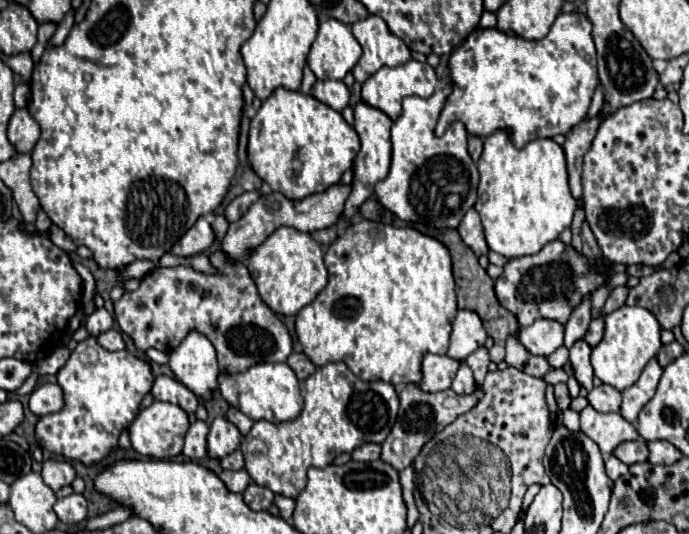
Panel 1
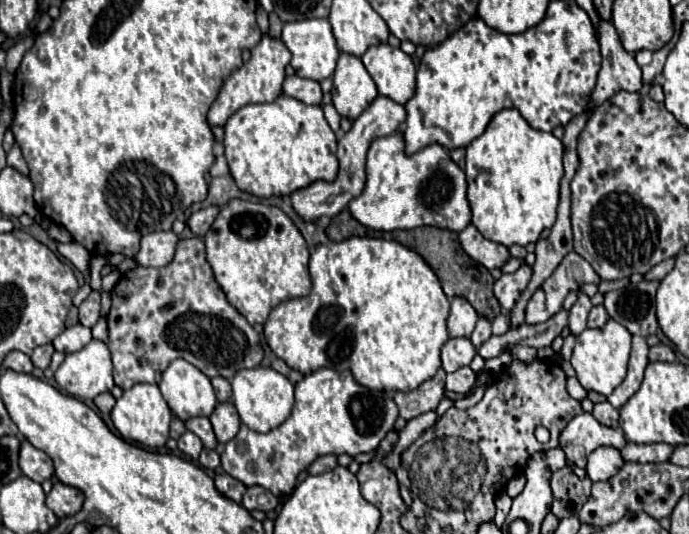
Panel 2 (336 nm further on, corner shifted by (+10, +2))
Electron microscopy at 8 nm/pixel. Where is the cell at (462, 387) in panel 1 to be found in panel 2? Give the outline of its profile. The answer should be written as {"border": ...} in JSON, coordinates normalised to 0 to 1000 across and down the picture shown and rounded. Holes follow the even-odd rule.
{"border":[[[671,687],[671,691],[647,702],[647,728],[676,740],[685,728],[688,713],[691,713],[691,699],[682,687]]]}

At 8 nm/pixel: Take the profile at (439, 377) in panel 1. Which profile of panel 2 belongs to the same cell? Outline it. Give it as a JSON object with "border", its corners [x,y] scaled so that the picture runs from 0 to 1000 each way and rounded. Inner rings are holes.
{"border":[[[679,631],[650,635],[642,650],[642,691],[647,699],[656,699],[673,684],[682,684],[688,665],[691,665],[691,650],[682,642]]]}

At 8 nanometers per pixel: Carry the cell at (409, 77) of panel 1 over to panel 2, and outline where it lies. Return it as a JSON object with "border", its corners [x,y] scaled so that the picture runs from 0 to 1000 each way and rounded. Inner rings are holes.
{"border":[[[563,81],[540,84],[528,103],[525,118],[543,148],[549,174],[572,185],[575,193],[589,193],[604,170],[604,125],[581,88],[566,88]]]}

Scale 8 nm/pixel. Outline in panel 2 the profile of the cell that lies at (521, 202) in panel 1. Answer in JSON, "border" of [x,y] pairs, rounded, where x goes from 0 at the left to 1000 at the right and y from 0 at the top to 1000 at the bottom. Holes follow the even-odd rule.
{"border":[[[729,204],[708,230],[705,245],[676,275],[676,339],[679,376],[685,391],[685,421],[711,451],[740,459],[778,455],[790,429],[798,429],[807,410],[813,335],[819,331],[816,313],[819,275],[816,264],[801,249],[772,242],[752,204]]]}

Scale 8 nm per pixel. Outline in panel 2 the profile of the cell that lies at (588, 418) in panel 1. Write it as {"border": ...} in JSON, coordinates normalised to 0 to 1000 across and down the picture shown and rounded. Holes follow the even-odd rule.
{"border":[[[842,773],[836,777],[813,811],[813,837],[819,841],[819,848],[824,852],[827,867],[845,871],[848,856],[853,856],[865,837],[894,837],[903,841],[909,833],[909,818],[903,811],[903,803],[888,803],[888,800],[877,800],[871,796],[859,773]],[[845,841],[845,856],[833,852],[833,845]]]}

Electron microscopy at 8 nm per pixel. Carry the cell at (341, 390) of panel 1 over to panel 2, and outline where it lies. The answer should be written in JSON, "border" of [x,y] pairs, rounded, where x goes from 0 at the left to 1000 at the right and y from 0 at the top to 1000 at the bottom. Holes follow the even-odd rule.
{"border":[[[464,687],[430,717],[430,755],[421,781],[389,811],[372,811],[348,796],[345,815],[319,845],[322,878],[351,901],[357,912],[377,908],[401,931],[424,923],[435,882],[464,852],[522,852],[540,848],[552,826],[569,807],[578,785],[572,747],[557,732],[537,732],[517,717],[508,695],[485,695]]]}

